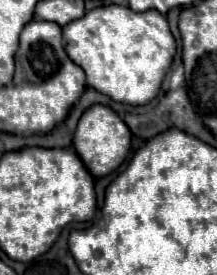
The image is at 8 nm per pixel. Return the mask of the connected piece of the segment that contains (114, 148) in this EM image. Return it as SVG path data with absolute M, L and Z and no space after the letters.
M93 104L79 118L75 138L73 138L73 146L75 146L75 152L81 156L83 164L87 166L87 170L93 176L97 176L97 178L107 176L125 162L125 158L129 154L129 146L131 146L131 130L117 116L117 112L113 112L109 106Z

